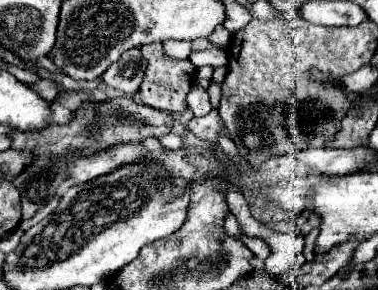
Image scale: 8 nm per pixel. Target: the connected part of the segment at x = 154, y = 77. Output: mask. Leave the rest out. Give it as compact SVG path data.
M152 43L152 45L144 45L142 47L142 55L144 59L148 59L148 69L144 75L144 81L140 85L140 99L144 105L166 111L166 113L182 113L186 109L186 95L190 91L192 79L194 79L194 71L196 67L184 59L170 59L162 53L162 43Z

